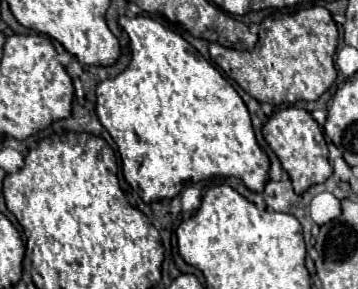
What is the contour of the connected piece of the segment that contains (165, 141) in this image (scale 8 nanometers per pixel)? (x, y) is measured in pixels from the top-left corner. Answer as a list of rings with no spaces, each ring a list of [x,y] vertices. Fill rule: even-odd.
[[[121,16],[119,18],[119,26],[123,26],[123,30],[129,34],[129,40],[131,40],[131,62],[119,76],[115,76],[111,80],[103,80],[97,86],[97,108],[95,108],[95,112],[97,112],[103,128],[111,134],[111,138],[117,144],[117,150],[119,150],[119,156],[121,156],[121,166],[123,166],[123,176],[125,176],[127,184],[143,198],[145,204],[151,204],[151,202],[157,202],[157,200],[165,200],[165,198],[175,198],[177,194],[181,194],[181,190],[187,184],[199,182],[199,180],[207,180],[207,178],[213,178],[213,176],[239,176],[249,190],[263,192],[263,188],[267,184],[269,158],[259,148],[259,144],[255,142],[255,134],[253,134],[253,126],[251,126],[251,118],[249,118],[247,106],[241,100],[241,96],[235,92],[235,88],[215,70],[215,66],[211,66],[201,54],[197,54],[197,50],[189,42],[185,42],[177,32],[165,28],[161,22],[157,22],[153,18],[147,18],[147,16],[135,16],[135,18]]]

